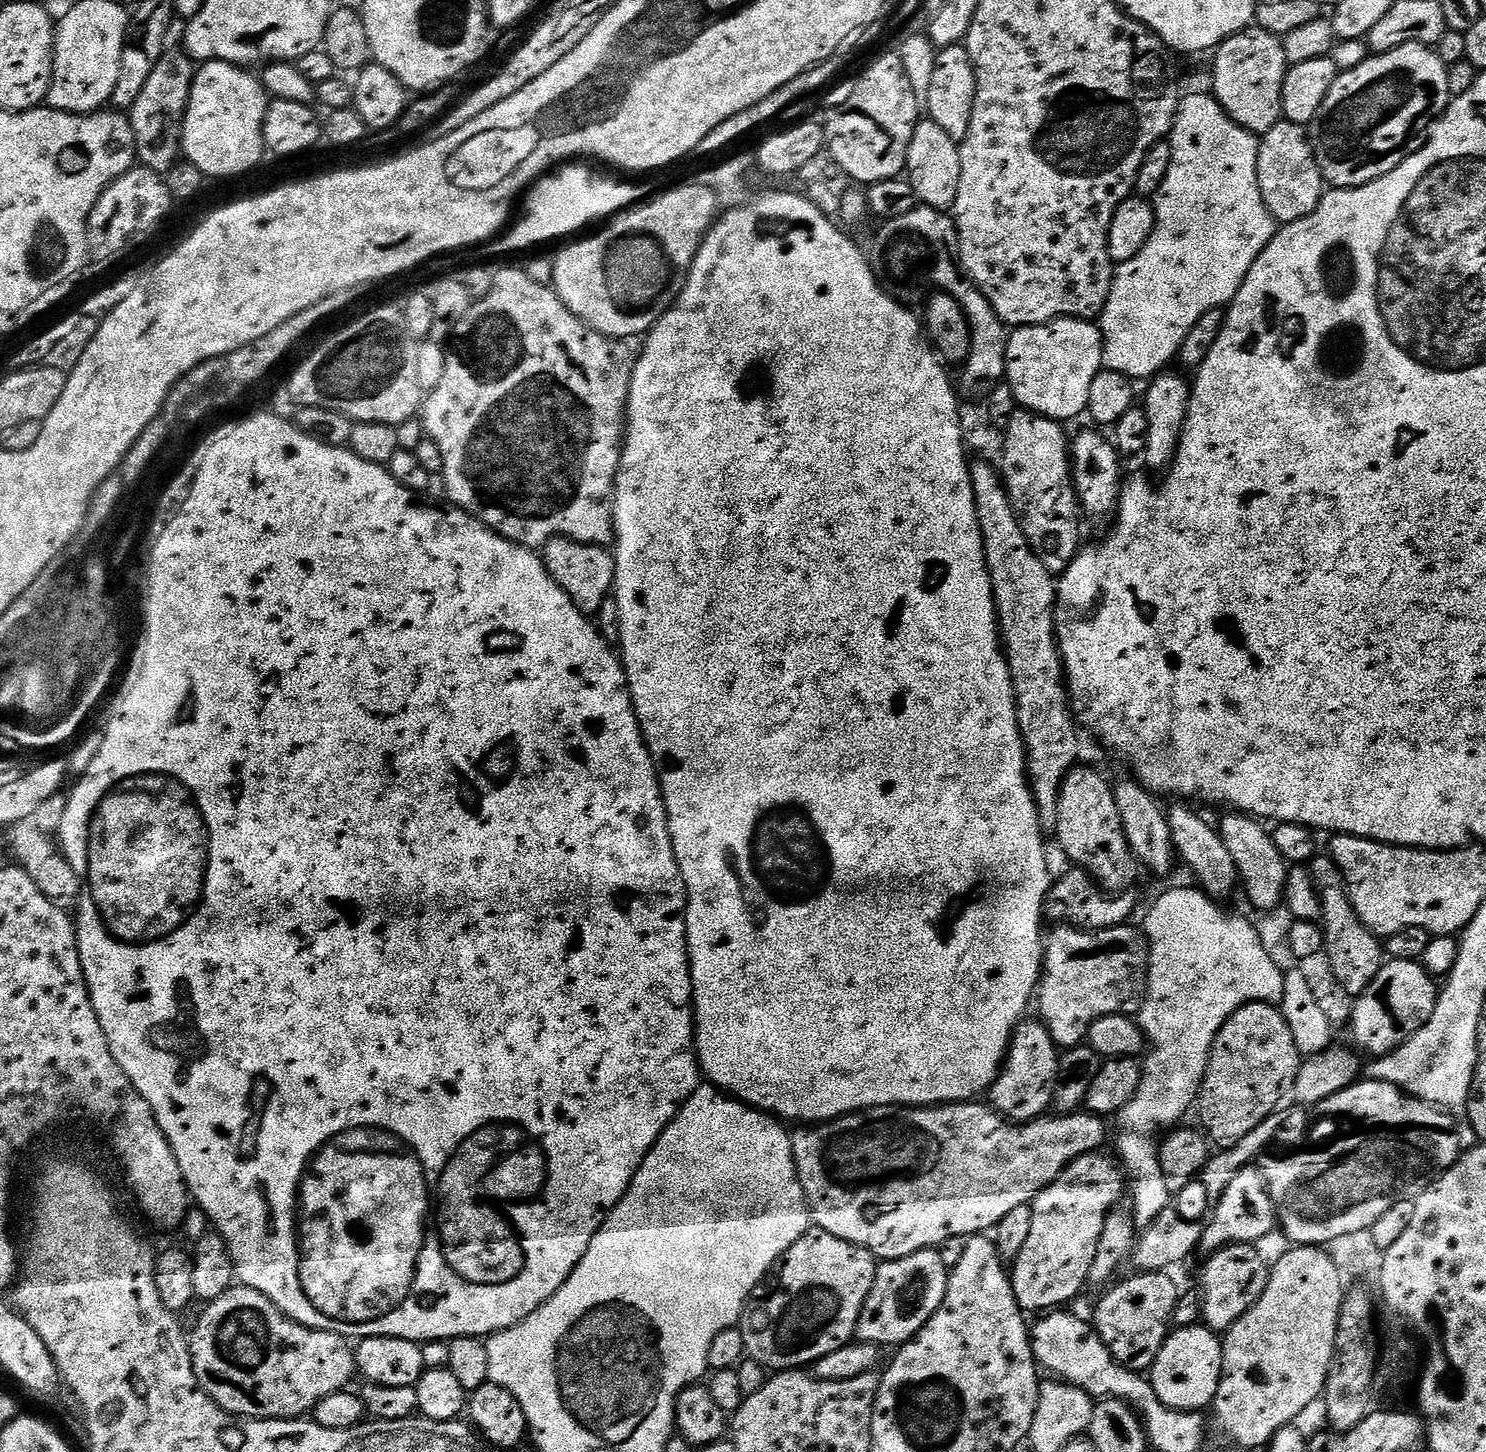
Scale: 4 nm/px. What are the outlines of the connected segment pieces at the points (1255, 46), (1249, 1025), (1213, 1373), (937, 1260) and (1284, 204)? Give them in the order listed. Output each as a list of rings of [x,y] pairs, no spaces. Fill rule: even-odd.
[[[1256,26],[1251,30],[1243,31],[1241,39],[1229,40],[1229,46],[1219,47],[1214,56],[1214,59],[1219,63],[1219,67],[1216,70],[1219,73],[1219,77],[1214,81],[1219,87],[1219,93],[1215,96],[1215,99],[1219,103],[1224,103],[1228,108],[1234,107],[1235,104],[1240,108],[1248,108],[1259,96],[1279,97],[1286,83],[1286,77],[1290,72],[1290,69],[1288,69],[1288,56],[1290,60],[1290,52],[1286,44],[1286,49],[1284,49],[1283,43],[1285,44],[1285,41],[1281,37],[1276,36],[1275,33],[1267,32],[1263,27]]]
[[[1257,1002],[1232,1013],[1226,1025],[1228,1041],[1224,1048],[1212,1049],[1211,1067],[1202,1085],[1198,1111],[1213,1141],[1236,1145],[1281,1107],[1284,1091],[1288,1092],[1296,1082],[1302,1053],[1296,1047],[1296,1039],[1284,1020],[1283,1011],[1272,1006],[1268,1002]]]
[[[1205,1326],[1199,1328],[1184,1328],[1180,1333],[1169,1335],[1164,1347],[1156,1355],[1156,1362],[1150,1369],[1150,1381],[1157,1398],[1165,1408],[1177,1410],[1200,1410],[1202,1406],[1211,1405],[1212,1398],[1219,1390],[1220,1377],[1223,1374],[1223,1346],[1217,1333]]]
[[[935,1247],[921,1248],[903,1258],[883,1261],[876,1269],[876,1285],[872,1288],[872,1295],[866,1305],[867,1311],[880,1312],[876,1324],[880,1332],[888,1340],[893,1340],[896,1346],[912,1339],[919,1334],[931,1316],[943,1304],[948,1293],[949,1265],[944,1265],[942,1257],[936,1253]],[[898,1270],[904,1278],[898,1276]]]
[[[1283,122],[1276,124],[1263,135],[1267,147],[1260,147],[1256,159],[1256,174],[1262,174],[1260,192],[1266,192],[1264,204],[1277,221],[1285,225],[1302,218],[1306,214],[1315,213],[1326,196],[1326,181],[1318,152],[1312,149],[1308,141],[1309,129],[1302,124]]]

